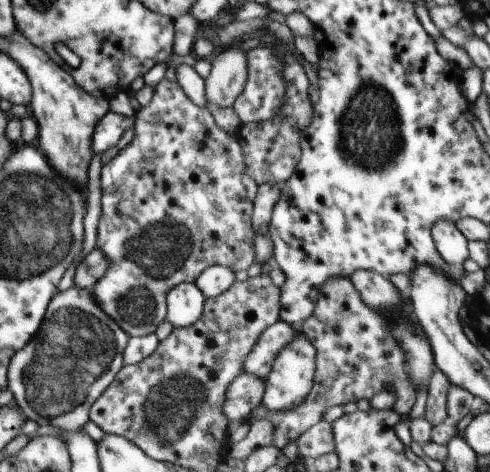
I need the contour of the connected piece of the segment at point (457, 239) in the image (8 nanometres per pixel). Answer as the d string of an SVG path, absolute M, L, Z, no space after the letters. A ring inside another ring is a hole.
M448 218L438 220L432 226L432 238L446 264L463 264L469 258L469 240L456 228L454 221Z

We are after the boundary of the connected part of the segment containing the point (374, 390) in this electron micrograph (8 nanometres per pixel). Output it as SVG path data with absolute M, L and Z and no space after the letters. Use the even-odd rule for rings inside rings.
M328 278L320 290L320 298L316 302L316 308L314 308L314 314L303 320L299 329L310 342L312 346L316 348L316 368L315 378L313 380L312 390L308 395L308 398L296 406L296 408L290 408L290 410L282 410L282 412L272 412L272 410L266 410L263 404L260 404L252 411L253 421L260 420L260 418L268 418L274 426L274 434L272 439L272 446L276 446L278 450L282 450L288 442L297 440L299 436L302 436L309 428L312 428L315 424L318 424L323 419L323 414L332 408L332 406L344 406L348 402L357 403L359 400L370 400L373 395L382 392L382 390L394 390L396 394L396 404L394 404L392 411L403 416L409 414L412 410L412 406L416 402L416 388L410 380L410 376L406 374L404 370L404 364L406 364L406 354L404 350L400 348L400 344L394 340L392 336L392 326L394 326L394 320L390 316L384 316L376 310L370 310L362 299L360 294L356 292L356 288L352 284L349 278Z

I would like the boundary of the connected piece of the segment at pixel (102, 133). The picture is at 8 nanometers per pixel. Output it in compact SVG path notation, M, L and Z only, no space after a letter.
M108 112L96 127L95 139L92 140L92 152L102 154L108 148L120 144L120 140L124 140L124 132L128 132L128 129L134 126L134 115L127 117Z

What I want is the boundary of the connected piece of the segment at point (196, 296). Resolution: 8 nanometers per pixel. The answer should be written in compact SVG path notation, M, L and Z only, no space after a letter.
M180 283L168 292L167 320L174 328L188 328L203 318L207 298L194 283Z

